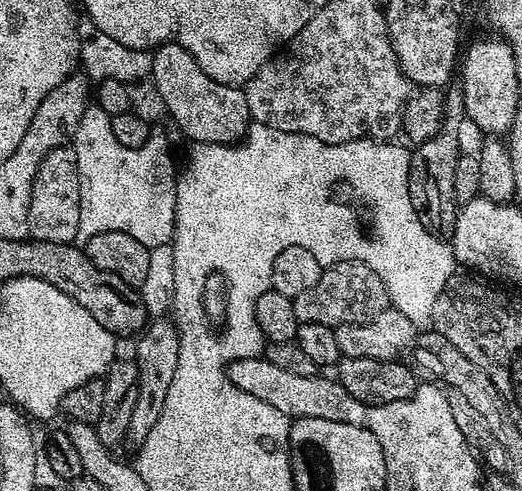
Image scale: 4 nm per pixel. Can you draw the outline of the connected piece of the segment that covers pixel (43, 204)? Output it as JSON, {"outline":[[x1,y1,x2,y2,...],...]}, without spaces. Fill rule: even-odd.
{"outline":[[69,144,52,150,40,163,32,183,32,203,28,207,30,237,48,243,74,243,79,240,80,179,76,151]]}

